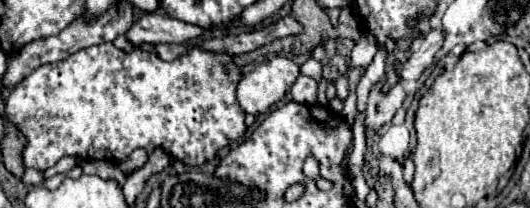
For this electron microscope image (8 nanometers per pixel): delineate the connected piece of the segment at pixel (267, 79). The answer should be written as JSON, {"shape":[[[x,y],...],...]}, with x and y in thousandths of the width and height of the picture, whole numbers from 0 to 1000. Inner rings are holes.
{"shape":[[[513,269],[468,346],[445,433],[453,519],[487,558],[517,519],[566,365],[566,317],[540,269]]]}

